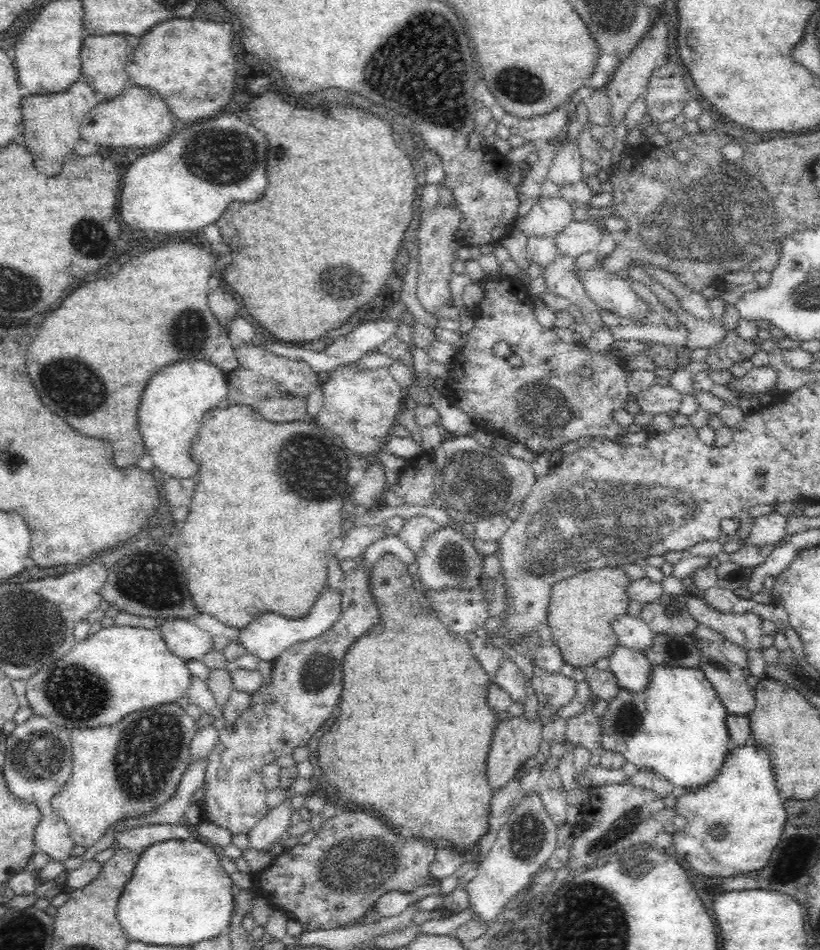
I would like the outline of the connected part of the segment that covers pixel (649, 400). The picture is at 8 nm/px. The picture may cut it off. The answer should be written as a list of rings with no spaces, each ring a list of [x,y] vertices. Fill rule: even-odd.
[[[654,384],[636,396],[641,412],[652,415],[667,414],[670,411],[678,412],[683,397],[684,395],[672,386],[660,384]]]

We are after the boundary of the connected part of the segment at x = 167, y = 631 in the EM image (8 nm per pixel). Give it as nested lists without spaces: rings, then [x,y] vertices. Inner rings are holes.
[[[166,619],[157,627],[166,646],[176,656],[186,660],[201,660],[212,650],[211,635],[184,619]]]

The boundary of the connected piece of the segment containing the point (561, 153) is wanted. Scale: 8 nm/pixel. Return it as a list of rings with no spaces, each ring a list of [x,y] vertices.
[[[577,144],[561,146],[553,158],[547,172],[547,178],[560,188],[566,188],[568,185],[578,185],[580,180],[583,180],[582,161],[583,158],[580,156]]]

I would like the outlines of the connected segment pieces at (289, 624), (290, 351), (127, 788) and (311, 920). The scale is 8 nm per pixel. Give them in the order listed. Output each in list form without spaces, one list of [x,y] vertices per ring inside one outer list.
[[[326,586],[318,595],[307,616],[296,620],[289,620],[288,617],[281,616],[281,614],[276,612],[264,612],[259,618],[250,622],[248,626],[234,630],[231,638],[244,645],[246,652],[258,656],[260,660],[272,662],[277,656],[280,656],[280,653],[284,652],[289,646],[292,646],[292,644],[316,638],[332,627],[332,624],[335,624],[339,618],[340,612],[342,612],[340,604],[341,595],[338,589],[328,589],[328,586]]]
[[[391,317],[386,319],[380,319],[370,322],[363,322],[358,324],[356,328],[353,328],[350,334],[334,340],[326,350],[306,350],[306,348],[300,348],[300,346],[292,346],[292,344],[280,344],[280,342],[258,342],[259,345],[264,348],[267,352],[272,352],[278,356],[291,360],[302,360],[305,361],[316,373],[331,373],[339,367],[344,367],[352,362],[357,362],[363,358],[369,351],[374,351],[388,341],[388,338],[392,337],[397,333],[396,322]]]
[[[178,703],[161,704],[138,710],[122,718],[110,728],[71,729],[73,770],[68,782],[52,796],[52,809],[69,828],[69,835],[77,846],[92,847],[106,833],[111,824],[120,818],[138,819],[154,813],[158,806],[175,795],[176,786],[188,768],[188,744],[201,726]]]
[[[343,804],[342,808],[324,822],[309,844],[286,848],[262,870],[252,873],[252,885],[272,908],[282,909],[287,916],[299,922],[303,930],[318,930],[360,924],[375,906],[380,896],[392,891],[411,894],[419,886],[430,883],[430,866],[437,854],[437,846],[424,838],[400,836],[388,828],[384,818],[366,814],[358,807]]]

